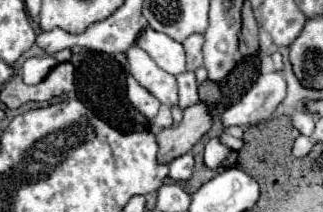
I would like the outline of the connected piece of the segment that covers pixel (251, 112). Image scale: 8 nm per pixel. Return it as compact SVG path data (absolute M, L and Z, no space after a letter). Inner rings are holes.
M281 72L261 74L249 92L241 96L239 102L229 106L221 114L225 128L231 126L249 126L261 120L269 120L273 110L283 102L287 82Z

